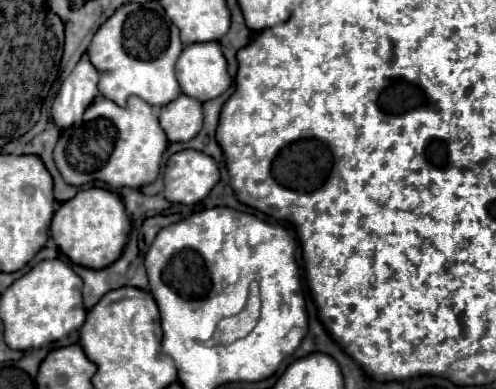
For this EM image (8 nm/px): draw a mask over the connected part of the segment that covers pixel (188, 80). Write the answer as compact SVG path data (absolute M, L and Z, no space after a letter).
M218 43L186 45L176 61L176 79L184 95L210 101L230 87L226 59Z

